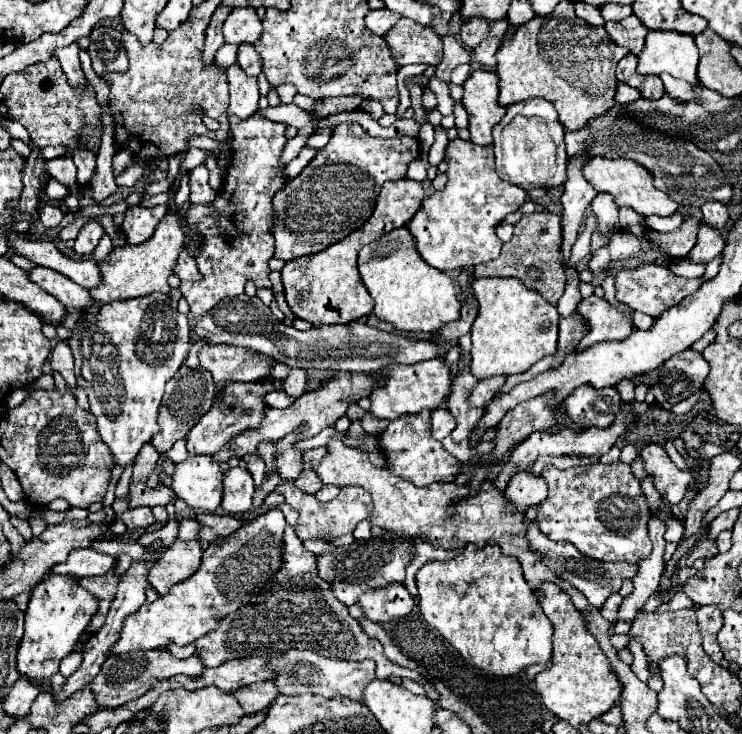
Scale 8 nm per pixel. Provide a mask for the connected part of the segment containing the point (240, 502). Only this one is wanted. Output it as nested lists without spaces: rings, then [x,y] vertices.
[[[233,467],[225,473],[223,481],[223,503],[221,507],[227,513],[245,513],[251,509],[255,483],[251,473],[245,467]]]

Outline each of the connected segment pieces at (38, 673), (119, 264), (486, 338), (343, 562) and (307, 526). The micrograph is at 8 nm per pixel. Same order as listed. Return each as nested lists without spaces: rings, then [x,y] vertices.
[[[47,575],[47,579],[37,583],[25,611],[25,633],[17,653],[21,677],[29,681],[43,681],[57,673],[61,659],[73,651],[75,643],[95,615],[97,605],[97,597],[85,591],[73,575]]]
[[[167,211],[159,227],[155,229],[153,237],[147,239],[141,245],[125,245],[121,249],[113,249],[103,261],[99,261],[99,271],[103,277],[101,287],[89,289],[89,295],[93,299],[93,305],[105,305],[111,301],[121,301],[121,299],[135,299],[141,295],[149,295],[153,291],[161,291],[165,295],[171,293],[171,287],[167,283],[167,277],[173,273],[177,255],[185,249],[187,235],[181,225],[179,213]]]
[[[475,279],[471,289],[479,301],[479,315],[471,329],[471,373],[477,379],[525,373],[539,359],[557,351],[557,309],[535,289],[525,287],[519,279]]]
[[[385,531],[381,537],[371,537],[367,541],[355,541],[349,547],[335,547],[331,553],[317,555],[317,573],[331,583],[333,593],[345,605],[353,605],[359,601],[359,595],[365,589],[381,589],[391,583],[405,581],[405,567],[413,561],[417,539],[409,539],[407,535],[393,535],[393,531]]]
[[[285,481],[283,485],[277,487],[277,491],[281,495],[285,495],[287,503],[299,513],[299,521],[297,521],[297,535],[301,539],[323,539],[327,533],[329,535],[335,535],[335,537],[341,537],[341,535],[351,535],[353,529],[357,527],[359,521],[367,519],[371,509],[373,509],[373,503],[371,503],[371,495],[361,489],[361,487],[341,487],[339,495],[329,501],[329,503],[321,503],[315,499],[315,495],[307,495],[303,491],[299,491],[293,481]]]

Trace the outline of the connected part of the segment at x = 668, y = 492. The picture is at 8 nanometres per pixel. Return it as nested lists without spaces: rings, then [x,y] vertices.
[[[647,443],[641,447],[639,455],[641,455],[641,461],[645,463],[645,471],[649,471],[649,475],[653,475],[653,483],[655,483],[655,489],[659,491],[659,495],[667,503],[677,505],[685,497],[685,489],[691,481],[691,475],[687,471],[683,473],[669,459],[663,445]]]

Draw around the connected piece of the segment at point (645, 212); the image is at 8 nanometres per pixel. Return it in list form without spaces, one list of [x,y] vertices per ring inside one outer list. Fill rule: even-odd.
[[[595,157],[589,163],[585,163],[581,171],[583,171],[585,179],[595,187],[595,191],[597,193],[609,193],[615,199],[617,207],[629,207],[643,217],[649,217],[649,215],[669,217],[677,211],[677,203],[671,201],[671,197],[667,193],[661,193],[653,187],[653,177],[649,175],[649,171],[639,167],[639,163],[635,163],[631,159]]]

